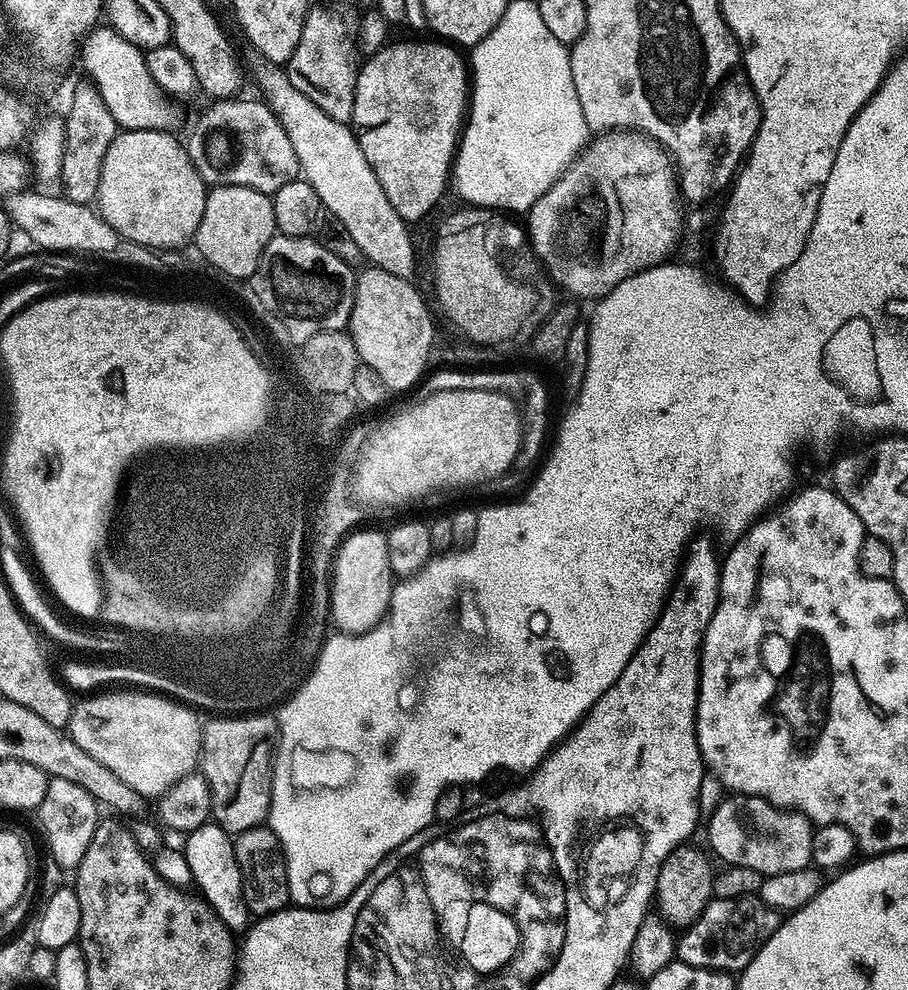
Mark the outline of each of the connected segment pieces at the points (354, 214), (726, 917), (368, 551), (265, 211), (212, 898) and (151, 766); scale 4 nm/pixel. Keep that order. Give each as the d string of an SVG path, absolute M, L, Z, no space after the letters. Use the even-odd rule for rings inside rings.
M261 63L260 76L264 79L264 84L268 87L268 97L266 103L271 108L272 113L282 122L282 130L286 130L286 138L290 138L290 146L294 146L294 154L298 154L300 171L303 179L314 186L314 194L318 194L320 206L330 210L342 226L346 226L346 234L354 238L354 243L358 245L361 257L369 265L386 270L386 274L394 274L403 280L412 280L416 272L416 248L412 245L412 236L408 233L409 225L390 206L390 198L386 198L386 190L382 190L382 182L374 174L370 162L366 162L366 154L362 154L362 146L358 146L356 133L352 131L348 124L338 122L330 118L328 114L322 114L302 90L294 87L294 82L290 82L287 71L281 65Z
M756 896L737 900L712 899L696 919L679 933L675 959L686 966L712 968L716 972L739 974L762 950L762 946L778 930L781 913L767 908Z
M366 527L348 532L335 549L336 569L332 572L330 620L344 634L369 632L387 614L392 597L394 573L390 566L387 535Z
M215 185L205 195L203 218L194 237L200 257L218 271L241 280L256 272L265 246L276 234L271 197L250 187Z
M209 822L187 833L182 853L189 863L192 884L200 887L199 895L217 918L233 934L240 934L249 927L250 913L242 894L242 874L238 870L236 845L233 837L220 829L219 824Z
M108 690L102 694L92 694L81 702L73 703L72 717L68 720L66 732L90 757L116 774L118 778L136 792L137 797L163 796L174 782L188 775L197 767L200 759L201 721L196 721L197 713L189 705L177 702L163 694L153 694L148 690Z

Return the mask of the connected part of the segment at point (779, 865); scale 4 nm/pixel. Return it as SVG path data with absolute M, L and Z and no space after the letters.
M728 794L707 820L707 847L713 853L716 851L725 865L746 866L765 877L802 870L812 864L814 825L808 817L793 808L780 808L761 796Z

